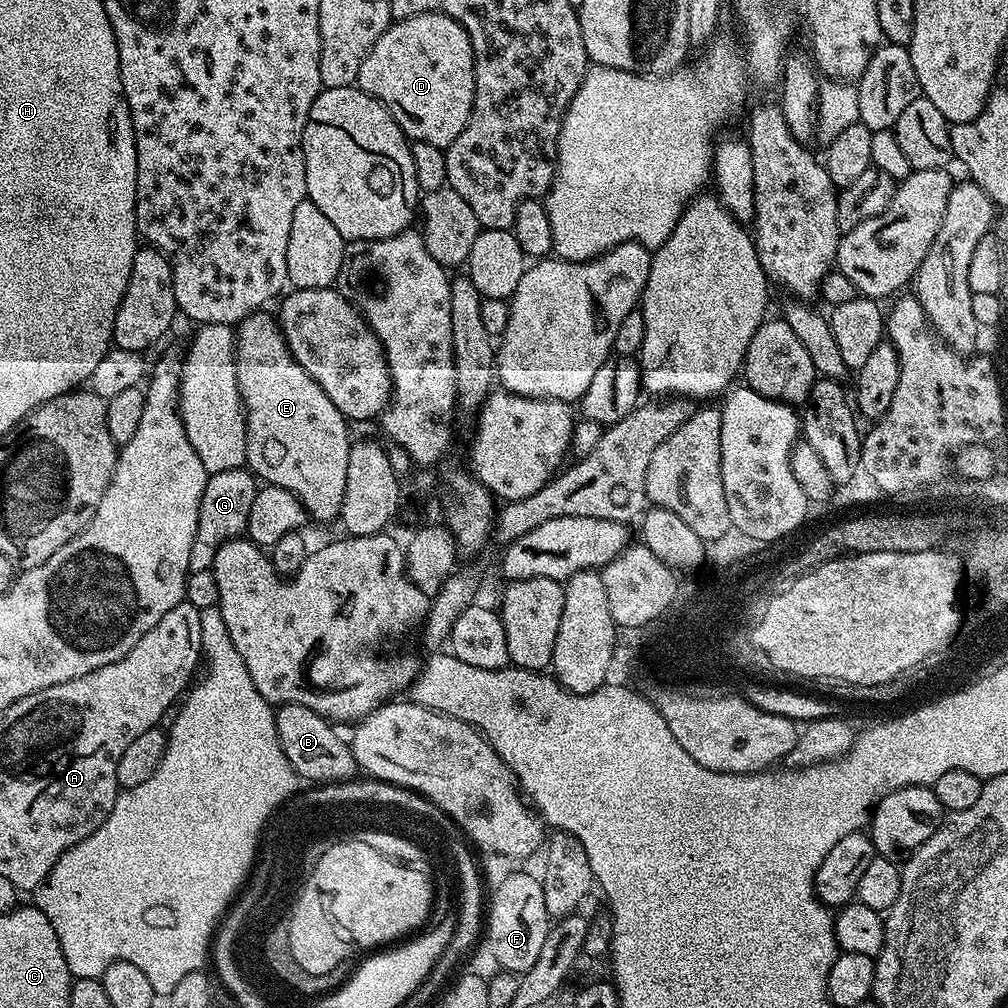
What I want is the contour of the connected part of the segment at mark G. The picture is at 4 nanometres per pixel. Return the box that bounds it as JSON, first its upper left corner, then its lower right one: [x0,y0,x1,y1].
[189,467,258,573]

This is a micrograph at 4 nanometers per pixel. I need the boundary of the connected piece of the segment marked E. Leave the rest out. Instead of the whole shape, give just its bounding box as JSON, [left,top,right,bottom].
[235,310,353,521]

